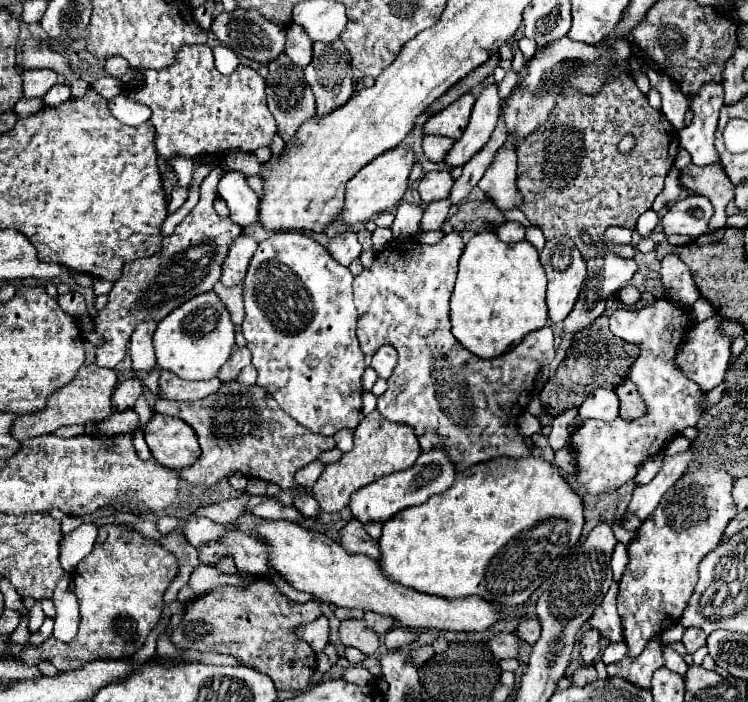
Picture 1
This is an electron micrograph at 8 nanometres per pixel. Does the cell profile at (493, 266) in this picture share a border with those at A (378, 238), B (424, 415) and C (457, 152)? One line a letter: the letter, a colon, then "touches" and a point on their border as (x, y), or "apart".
A: apart
B: touches (459, 340)
C: apart

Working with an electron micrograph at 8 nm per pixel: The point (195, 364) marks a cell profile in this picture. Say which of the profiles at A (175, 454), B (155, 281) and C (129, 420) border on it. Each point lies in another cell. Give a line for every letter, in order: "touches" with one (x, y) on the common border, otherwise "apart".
A: apart
B: touches (183, 304)
C: apart

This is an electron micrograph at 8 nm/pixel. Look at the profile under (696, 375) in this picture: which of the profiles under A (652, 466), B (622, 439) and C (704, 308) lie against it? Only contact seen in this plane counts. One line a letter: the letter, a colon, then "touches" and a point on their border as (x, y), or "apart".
A: apart
B: touches (681, 368)
C: touches (704, 319)

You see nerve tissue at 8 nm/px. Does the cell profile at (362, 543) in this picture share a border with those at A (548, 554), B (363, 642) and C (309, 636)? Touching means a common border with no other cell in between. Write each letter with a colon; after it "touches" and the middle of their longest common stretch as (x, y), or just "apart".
A: touches (379, 549)
B: apart
C: apart

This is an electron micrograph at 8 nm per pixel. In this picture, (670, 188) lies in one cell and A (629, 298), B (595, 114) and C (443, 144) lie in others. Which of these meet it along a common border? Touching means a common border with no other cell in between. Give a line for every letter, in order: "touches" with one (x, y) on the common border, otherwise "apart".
A: apart
B: touches (662, 189)
C: apart

